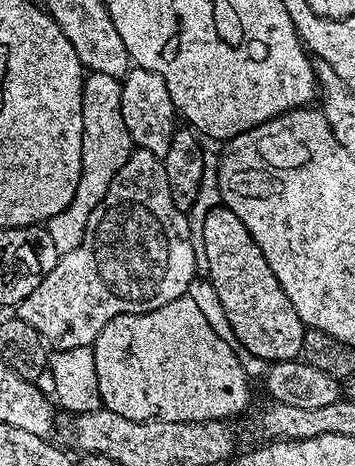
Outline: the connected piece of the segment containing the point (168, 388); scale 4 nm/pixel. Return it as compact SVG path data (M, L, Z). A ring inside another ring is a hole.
M182 296L169 302L171 308L161 306L143 316L118 316L106 324L93 345L96 358L96 370L99 372L102 403L114 414L133 420L192 420L201 416L207 420L207 412L223 412L231 400L239 400L235 393L241 388L240 382L231 380L231 367L236 367L237 352L230 348L228 341L219 335L210 325L197 302L193 298ZM179 308L179 316L171 316ZM207 376L218 378L215 389L225 391L227 396L215 404L215 396L207 400Z

